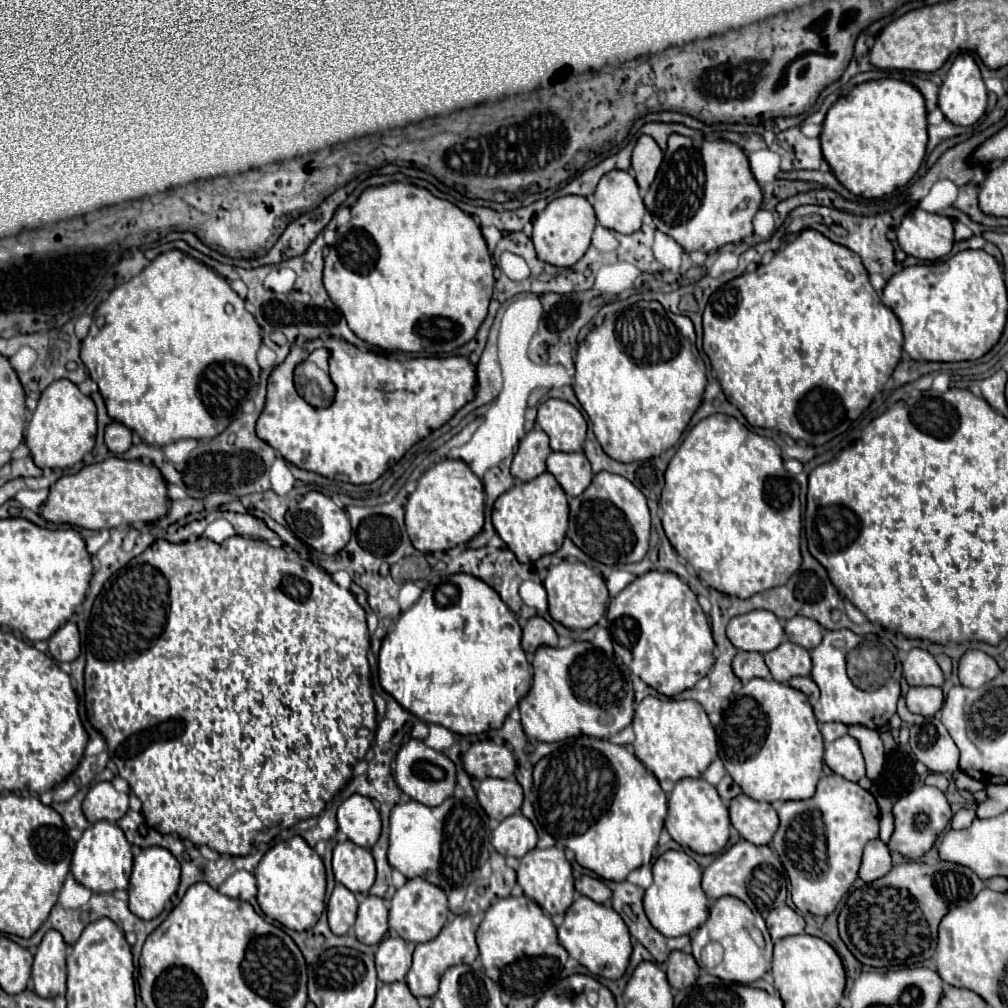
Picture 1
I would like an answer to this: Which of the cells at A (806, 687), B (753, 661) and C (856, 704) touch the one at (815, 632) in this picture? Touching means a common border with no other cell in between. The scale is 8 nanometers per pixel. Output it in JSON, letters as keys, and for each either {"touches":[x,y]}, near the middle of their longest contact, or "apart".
{"A":"apart","B":"apart","C":{"touches":[819,642]}}

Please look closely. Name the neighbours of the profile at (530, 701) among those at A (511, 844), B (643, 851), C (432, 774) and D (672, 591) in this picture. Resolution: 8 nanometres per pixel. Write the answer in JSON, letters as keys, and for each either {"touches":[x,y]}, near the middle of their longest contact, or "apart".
{"A":"apart","B":{"touches":[595,737]},"C":"apart","D":{"touches":[624,663]}}

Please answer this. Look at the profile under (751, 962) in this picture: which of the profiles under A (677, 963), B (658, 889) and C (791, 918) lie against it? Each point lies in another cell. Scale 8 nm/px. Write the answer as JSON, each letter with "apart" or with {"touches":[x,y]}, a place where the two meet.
{"A":{"touches":[693,957]},"B":{"touches":[705,920]},"C":{"touches":[768,930]}}

